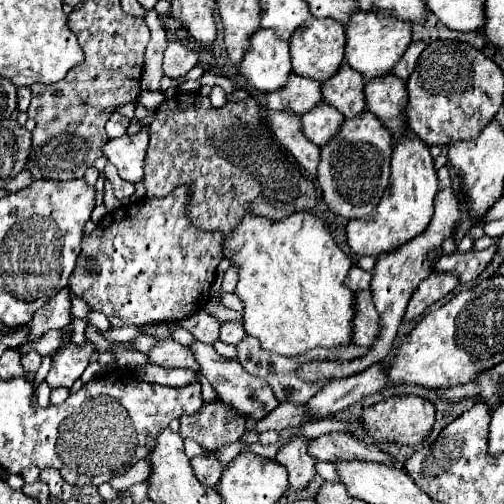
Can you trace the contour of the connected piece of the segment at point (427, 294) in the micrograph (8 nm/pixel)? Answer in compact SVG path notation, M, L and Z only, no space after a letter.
M430 273L424 281L420 281L420 287L416 287L416 291L406 307L404 321L416 319L420 313L424 313L426 307L430 307L434 301L446 297L456 285L458 285L458 277L452 273Z

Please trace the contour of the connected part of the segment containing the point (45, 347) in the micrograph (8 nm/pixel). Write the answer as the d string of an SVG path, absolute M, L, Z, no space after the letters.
M58 329L58 331L48 331L48 335L44 335L44 337L40 337L36 343L26 343L26 345L22 345L18 351L20 351L20 355L24 355L24 353L28 353L30 349L34 349L34 351L38 351L40 355L50 355L60 343L62 343L62 329Z

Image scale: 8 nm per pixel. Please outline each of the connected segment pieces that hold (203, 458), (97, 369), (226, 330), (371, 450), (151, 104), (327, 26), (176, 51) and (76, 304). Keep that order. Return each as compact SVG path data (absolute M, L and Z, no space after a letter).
M208 451L206 455L196 455L190 459L190 465L196 473L196 477L208 485L214 487L222 475L222 463L218 461L218 457L214 455L214 451Z
M98 353L96 355L92 355L92 359L90 359L90 363L88 363L88 367L86 367L86 371L82 373L82 381L84 383L88 383L88 381L92 381L94 377L98 377L98 375L102 375L102 365L98 363Z
M226 321L226 323L222 323L222 327L220 327L220 341L222 343L236 345L244 337L246 337L246 331L244 331L242 323L238 323L238 321Z
M328 433L328 435L322 435L318 439L312 439L308 443L308 453L318 461L338 463L338 461L358 459L358 461L382 463L388 467L400 467L402 471L406 471L402 461L398 461L392 455L382 453L378 447L362 443L362 441L358 441L346 433Z
M142 91L138 103L140 103L144 109L156 109L164 99L166 99L166 97L164 97L164 93L160 93L160 91Z
M310 17L308 25L298 27L294 37L290 39L290 57L292 57L292 71L296 75L302 77L310 77L316 79L320 83L324 83L328 77L332 77L336 73L336 69L340 67L340 63L344 61L344 25L336 19L328 19L328 17Z
M168 43L164 51L164 75L170 79L184 77L198 63L196 55L180 43Z
M72 295L72 313L74 313L74 317L78 317L78 319L84 321L88 317L88 313L90 313L90 307L82 299L78 299L78 297Z

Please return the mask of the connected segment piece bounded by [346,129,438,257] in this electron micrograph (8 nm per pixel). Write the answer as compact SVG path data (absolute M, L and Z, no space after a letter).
M402 131L392 141L392 173L388 191L384 191L376 211L364 219L350 219L346 225L348 245L356 255L378 257L420 235L432 219L432 201L438 191L436 169L428 145L414 141L412 131Z

